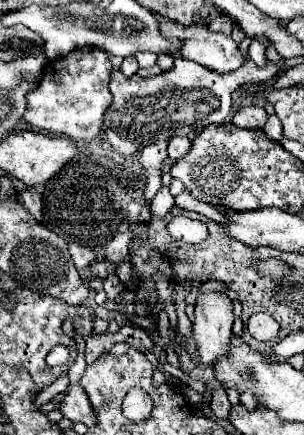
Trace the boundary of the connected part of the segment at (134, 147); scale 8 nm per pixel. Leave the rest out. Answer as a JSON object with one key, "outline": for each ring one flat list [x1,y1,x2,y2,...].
{"outline":[[247,36,240,43,244,49,246,63,226,75,212,73,194,61,176,57,176,63,170,71,164,71,156,77,124,77,118,69,114,69,112,77,112,105,104,113,104,133,108,135,110,145,122,155,136,155,142,147,150,145,152,141,170,139,174,135,190,135,200,133,208,125,222,125,230,113,230,95,242,85,258,85,262,81,272,79,280,67,272,61,266,67,256,67,248,59,246,51,251,44,251,37]]}

